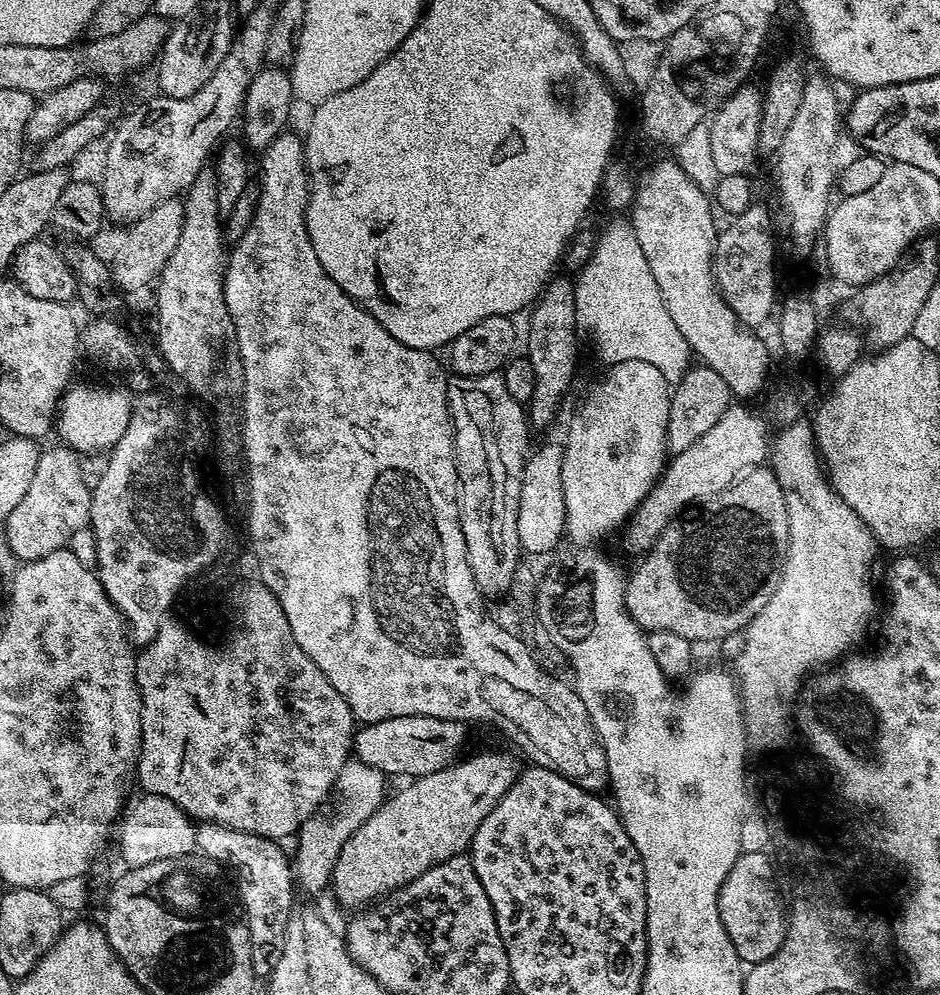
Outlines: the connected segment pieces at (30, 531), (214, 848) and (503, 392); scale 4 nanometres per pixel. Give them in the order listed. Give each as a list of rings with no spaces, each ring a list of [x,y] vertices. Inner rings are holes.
[[[67,446],[45,449],[35,467],[34,479],[26,495],[4,525],[8,545],[19,561],[40,560],[57,552],[91,523],[91,487],[84,482],[79,455]]]
[[[215,822],[196,824],[196,846],[201,857],[209,861],[217,860],[228,868],[236,868],[237,874],[241,876],[240,900],[244,903],[242,916],[247,923],[248,937],[252,943],[250,962],[258,978],[271,976],[278,966],[278,960],[282,958],[282,950],[288,944],[288,919],[294,911],[294,875],[289,853],[287,856],[277,841],[249,832],[239,832]]]
[[[503,375],[458,376],[448,382],[448,411],[452,414],[452,430],[456,442],[456,478],[460,502],[460,525],[466,542],[468,565],[480,595],[509,595],[515,568],[522,563],[522,549],[518,538],[518,506],[520,482],[524,478],[524,465],[529,455],[528,432],[530,421],[525,405],[515,401],[504,385]]]

